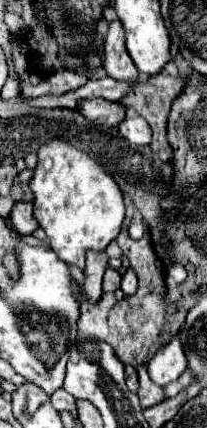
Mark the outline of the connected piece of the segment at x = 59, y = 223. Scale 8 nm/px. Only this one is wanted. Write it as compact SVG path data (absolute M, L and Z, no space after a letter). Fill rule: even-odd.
M53 138L37 150L37 166L29 182L35 204L35 218L45 230L51 250L65 262L85 268L87 250L105 250L121 232L125 204L115 180L87 152Z

